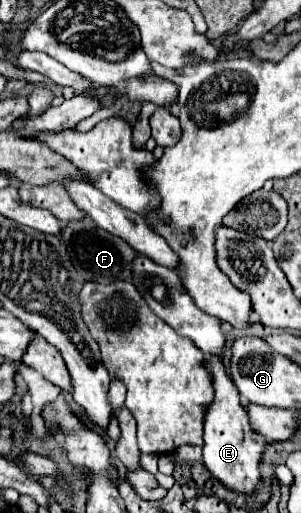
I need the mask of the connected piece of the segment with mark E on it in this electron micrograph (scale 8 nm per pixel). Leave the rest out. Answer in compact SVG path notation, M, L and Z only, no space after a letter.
M212 357L206 361L206 369L212 369L212 379L214 379L214 403L206 411L206 421L204 421L204 449L202 449L202 463L204 467L212 473L214 479L218 479L226 489L240 493L240 495L252 495L258 491L258 485L262 481L260 477L260 463L262 463L262 453L264 453L264 437L256 435L250 427L248 415L240 403L240 393L232 379L226 375L224 365L220 359Z

